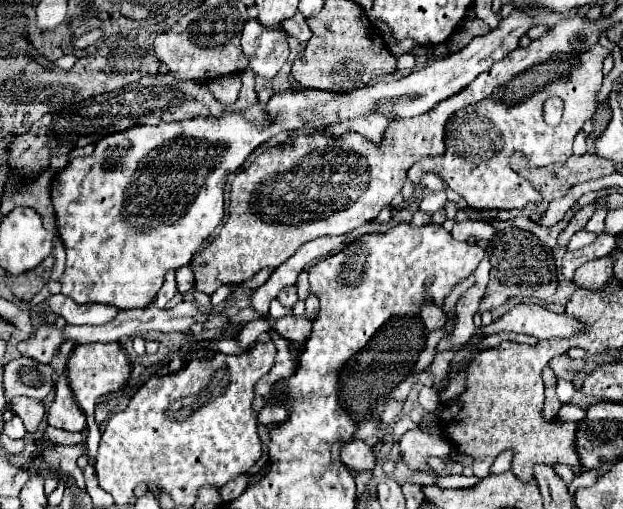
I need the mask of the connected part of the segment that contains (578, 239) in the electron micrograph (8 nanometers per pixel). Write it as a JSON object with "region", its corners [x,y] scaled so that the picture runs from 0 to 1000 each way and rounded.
{"region":[[[936,450],[936,454],[929,454],[929,458],[920,462],[920,470],[913,473],[910,489],[929,489],[929,485],[939,485],[939,481],[952,477],[958,466],[961,466],[961,462],[955,462],[955,458],[942,458],[942,454]]]}

